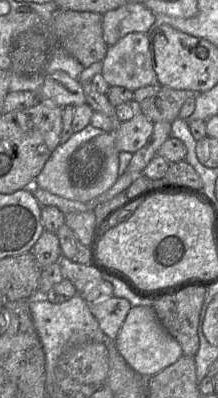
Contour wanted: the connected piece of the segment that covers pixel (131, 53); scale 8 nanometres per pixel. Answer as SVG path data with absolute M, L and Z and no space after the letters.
M128 33L117 43L108 47L103 62L102 76L109 86L121 86L132 92L148 85L159 85L151 62L147 33Z

